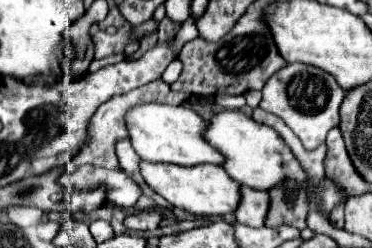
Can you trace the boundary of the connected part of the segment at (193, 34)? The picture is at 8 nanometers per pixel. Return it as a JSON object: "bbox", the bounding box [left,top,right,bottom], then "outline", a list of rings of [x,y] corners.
{"bbox":[174,16,198,54],"outline":[[[190,16],[190,18],[180,26],[180,30],[178,30],[178,38],[176,38],[176,42],[174,42],[176,54],[180,54],[184,42],[194,40],[194,38],[198,38],[198,28],[196,28],[196,20]]]}

